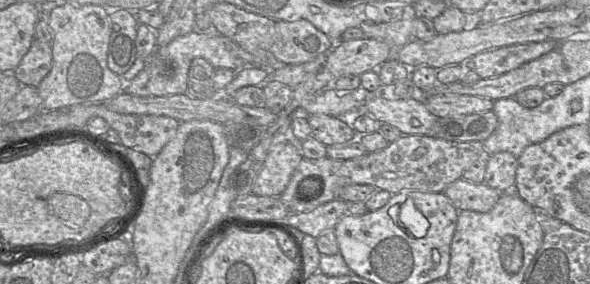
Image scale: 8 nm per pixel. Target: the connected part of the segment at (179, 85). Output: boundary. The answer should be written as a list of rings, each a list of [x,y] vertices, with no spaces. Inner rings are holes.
[[[194,30],[174,38],[165,46],[157,47],[146,59],[144,68],[137,76],[130,82],[124,83],[122,92],[142,97],[186,94],[189,67],[192,60],[198,57],[207,60],[215,69],[227,68],[237,72],[243,66],[242,61],[226,48],[224,36],[214,30],[207,32]]]

